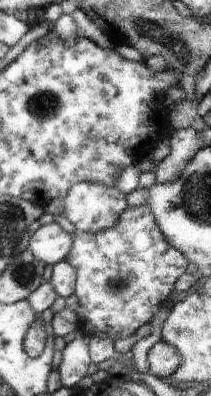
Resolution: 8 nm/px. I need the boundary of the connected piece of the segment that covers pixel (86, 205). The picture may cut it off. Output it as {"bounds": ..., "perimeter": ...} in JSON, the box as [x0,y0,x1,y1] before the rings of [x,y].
{"bounds":[64,166,140,232],"perimeter":[[[128,166],[119,175],[119,179],[115,184],[111,186],[86,181],[76,183],[64,198],[64,213],[68,221],[78,231],[99,232],[115,226],[115,223],[119,221],[118,216],[127,210],[126,206],[128,204],[126,204],[126,196],[134,188],[138,188],[138,176],[140,176],[140,172],[136,170],[136,166]]]}

